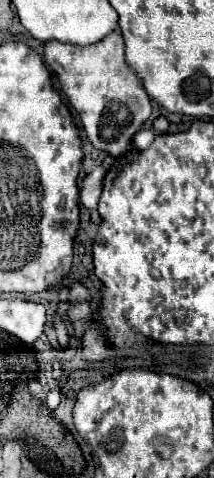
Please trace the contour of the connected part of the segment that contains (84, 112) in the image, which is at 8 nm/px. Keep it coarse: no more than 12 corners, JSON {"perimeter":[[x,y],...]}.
{"perimeter":[[121,32],[43,60],[91,144],[125,154],[151,100]]}

